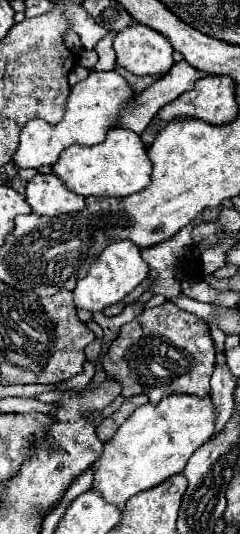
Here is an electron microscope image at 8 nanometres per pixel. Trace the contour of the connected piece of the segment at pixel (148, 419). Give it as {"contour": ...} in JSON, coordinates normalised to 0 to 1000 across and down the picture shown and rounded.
{"contour":[[[708,740],[675,747],[658,758],[608,755],[575,762],[550,781],[533,781],[483,807],[483,815],[433,830],[433,845],[417,860],[383,871],[400,878],[392,886],[392,916],[450,938],[475,942],[483,949],[517,953],[525,938],[583,923],[608,919],[642,908],[667,908],[692,901],[692,893],[717,893],[733,886],[767,882],[767,871],[800,856],[817,841],[833,841],[875,818],[892,815],[892,758],[875,751],[875,740],[850,740],[842,747],[817,740]]]}

